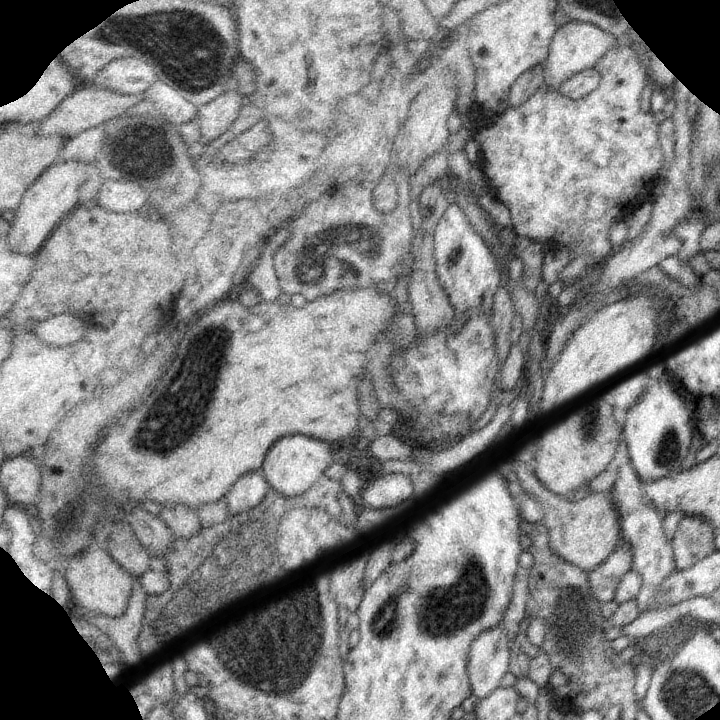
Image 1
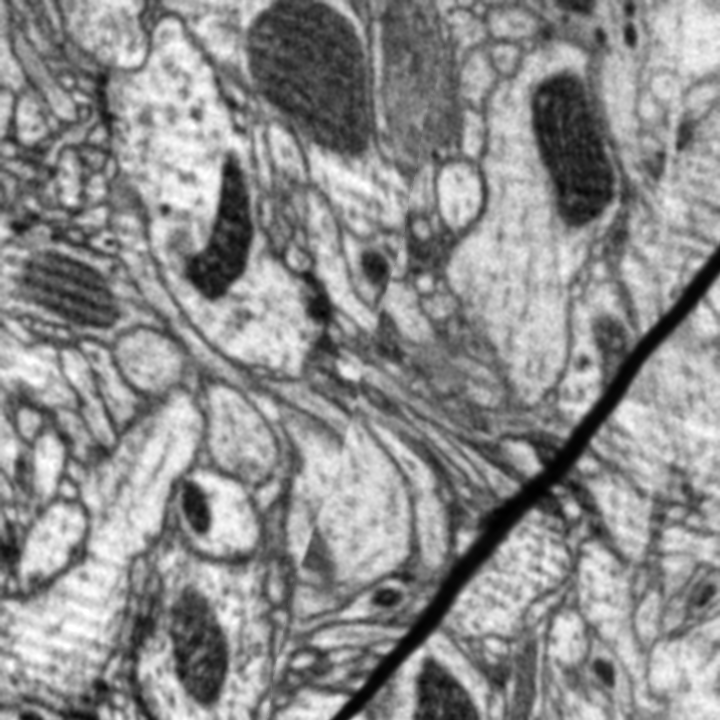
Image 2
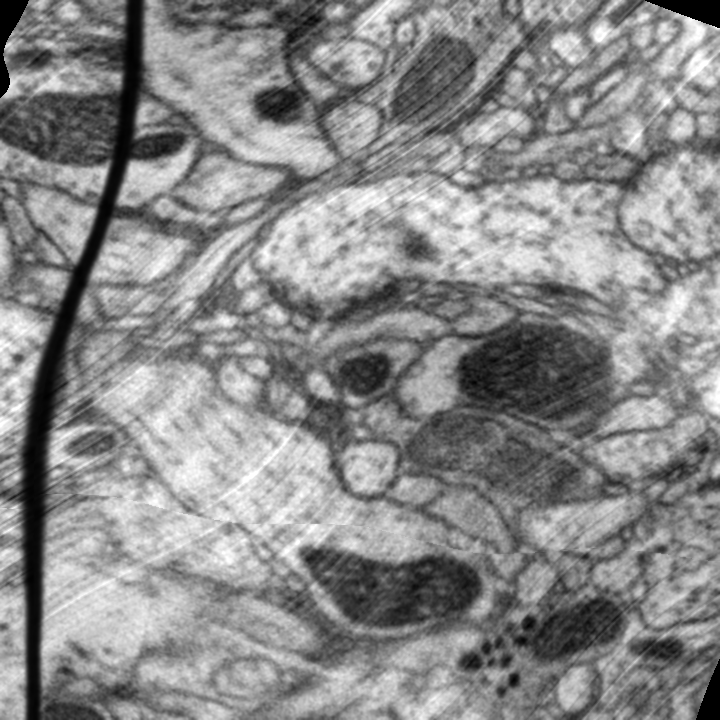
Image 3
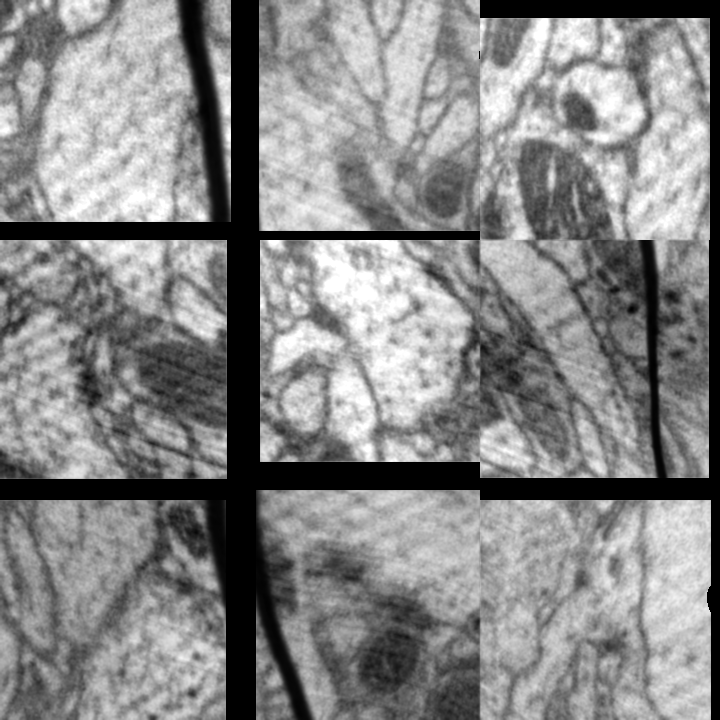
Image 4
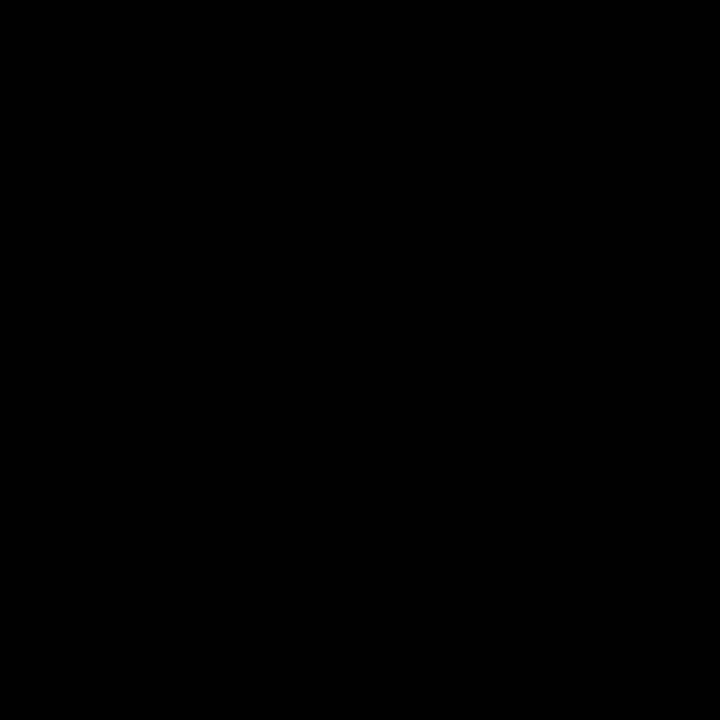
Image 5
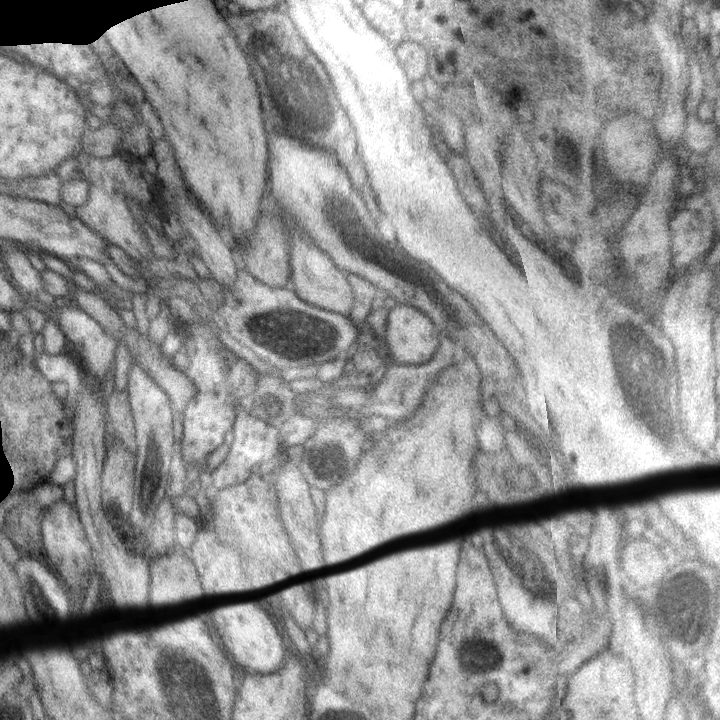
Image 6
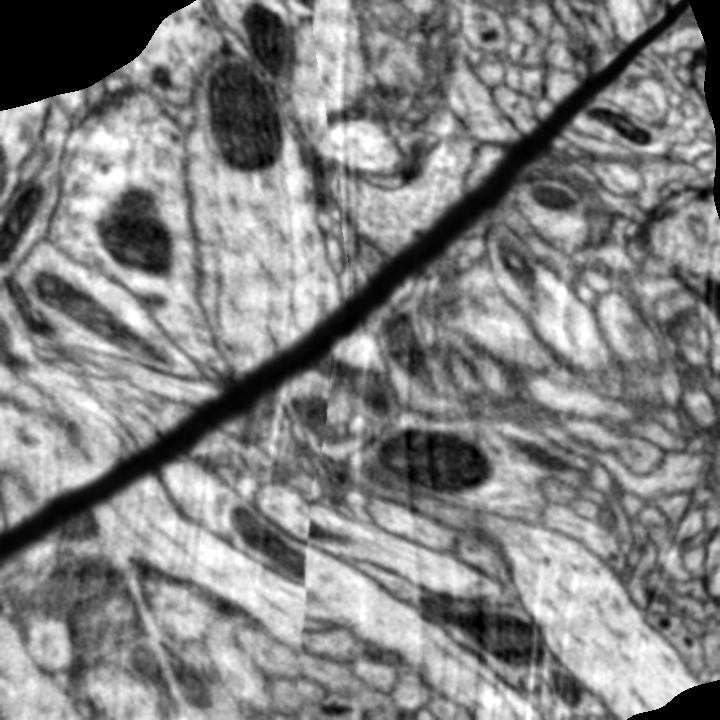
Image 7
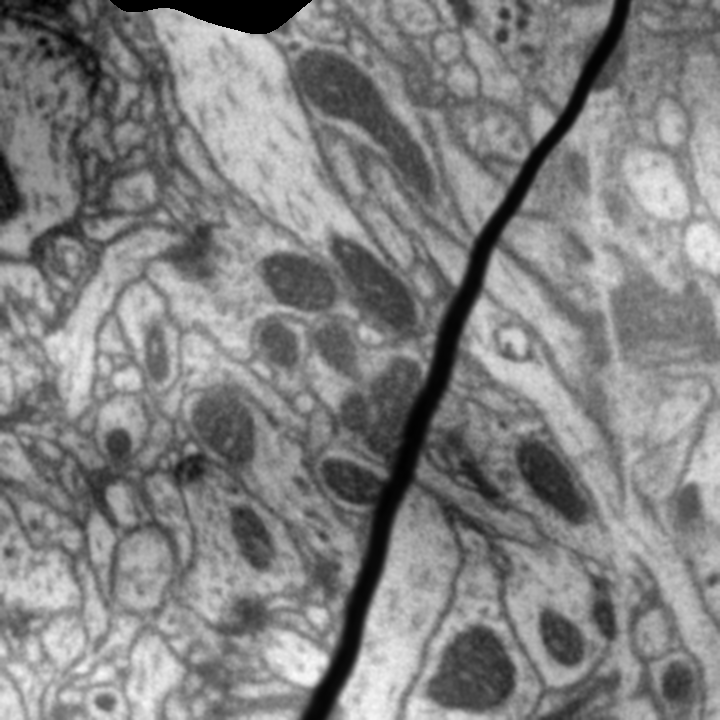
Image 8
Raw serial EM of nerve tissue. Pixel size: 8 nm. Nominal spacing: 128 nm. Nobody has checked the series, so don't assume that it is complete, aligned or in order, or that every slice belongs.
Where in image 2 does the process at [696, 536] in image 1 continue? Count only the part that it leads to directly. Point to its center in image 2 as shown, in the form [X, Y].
[80, 439]

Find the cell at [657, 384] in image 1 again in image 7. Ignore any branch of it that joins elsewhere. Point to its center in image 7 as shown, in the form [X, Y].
[360, 144]

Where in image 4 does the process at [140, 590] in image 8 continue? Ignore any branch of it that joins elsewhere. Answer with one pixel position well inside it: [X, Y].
[575, 37]

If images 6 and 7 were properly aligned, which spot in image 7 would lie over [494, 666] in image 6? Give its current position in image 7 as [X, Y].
[111, 239]

